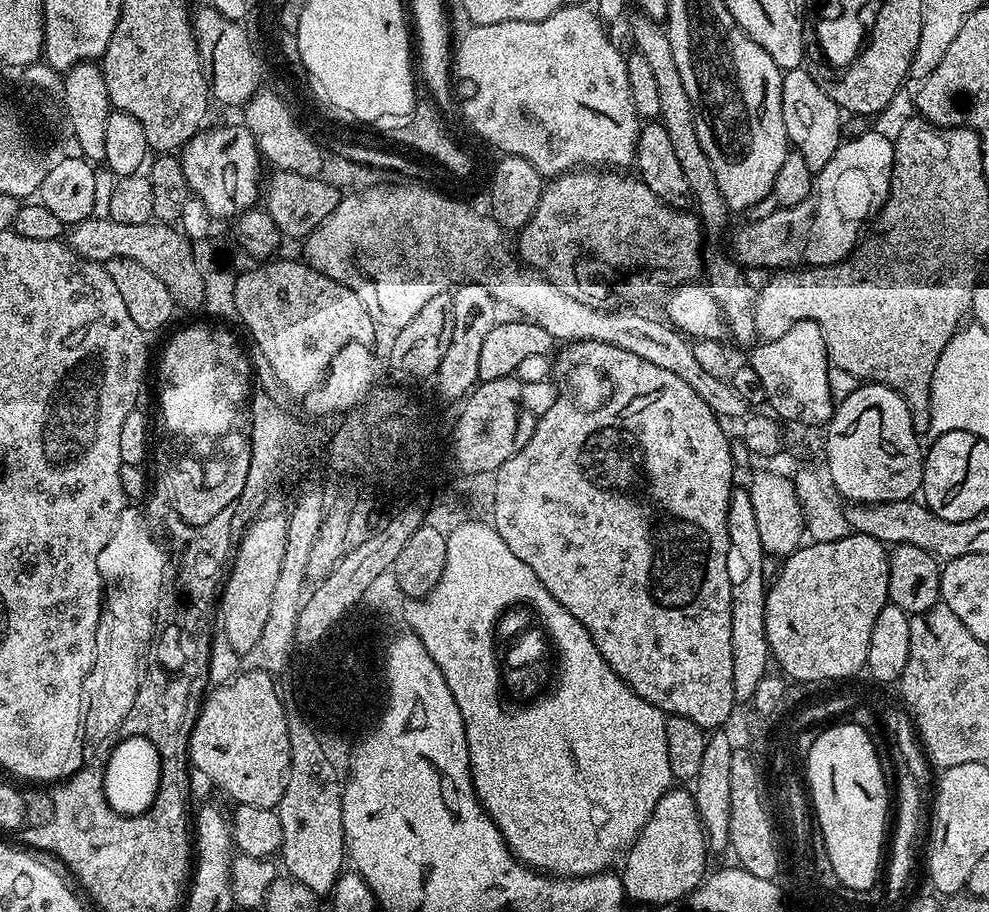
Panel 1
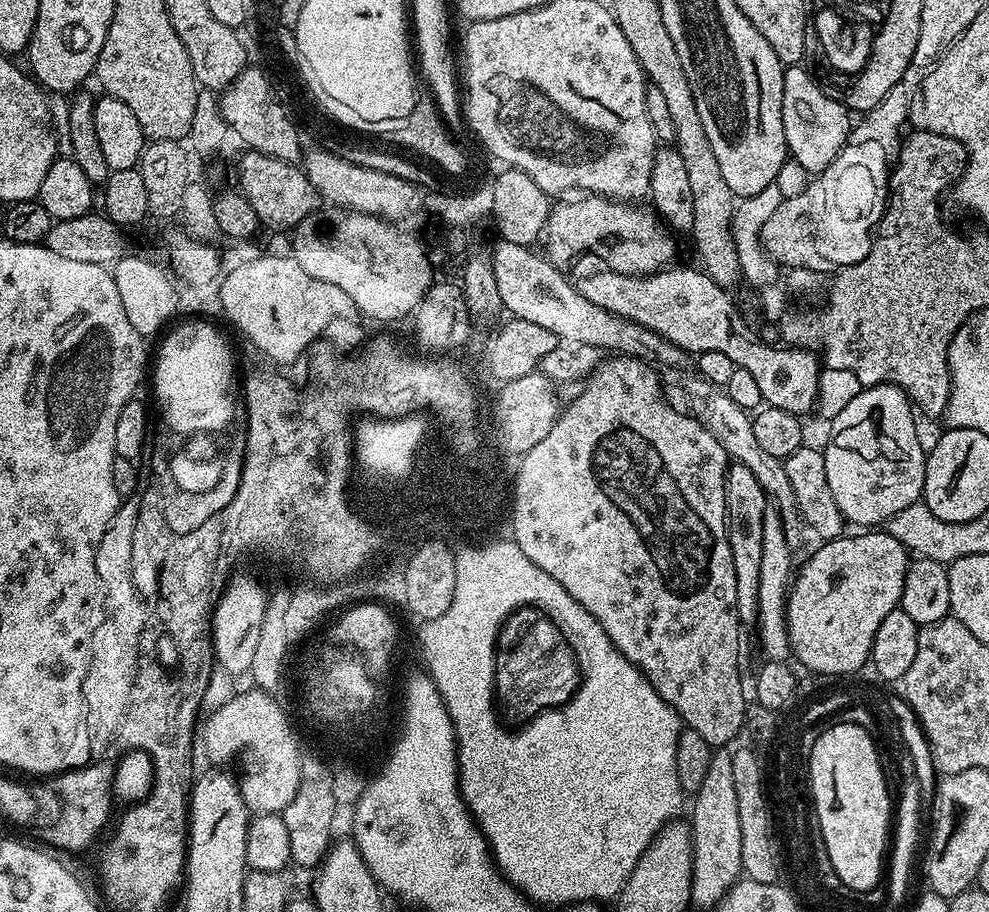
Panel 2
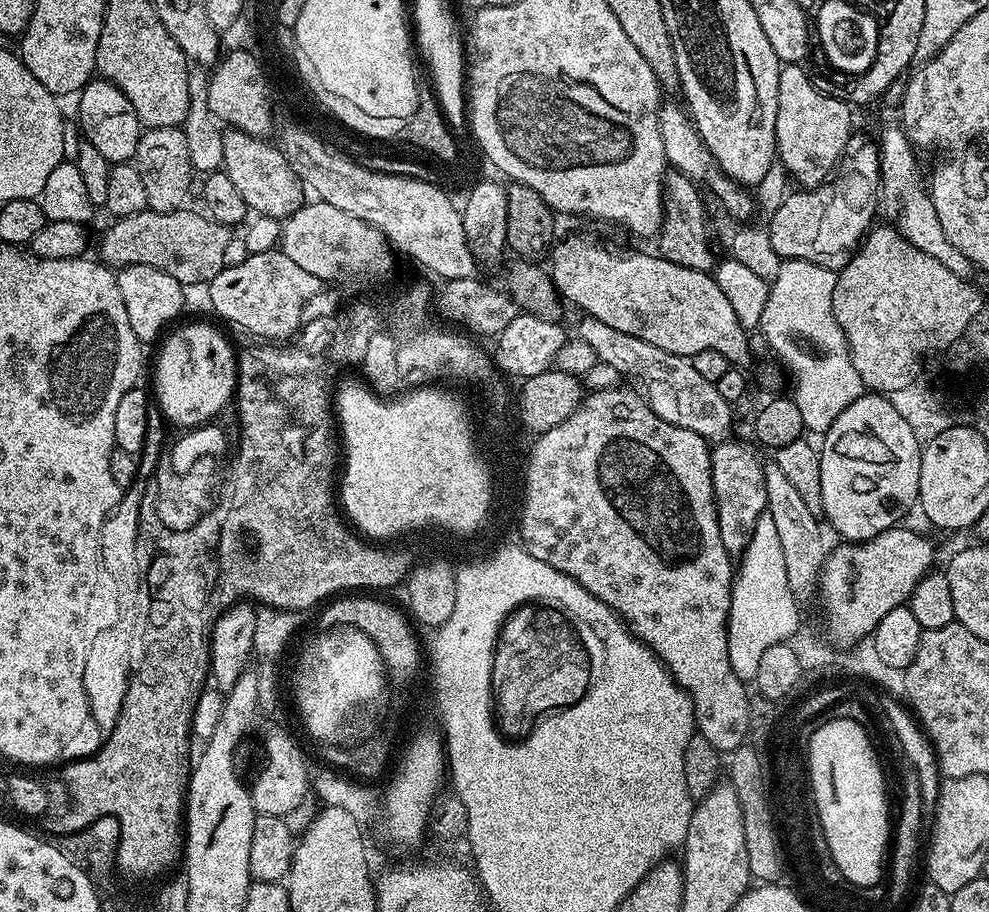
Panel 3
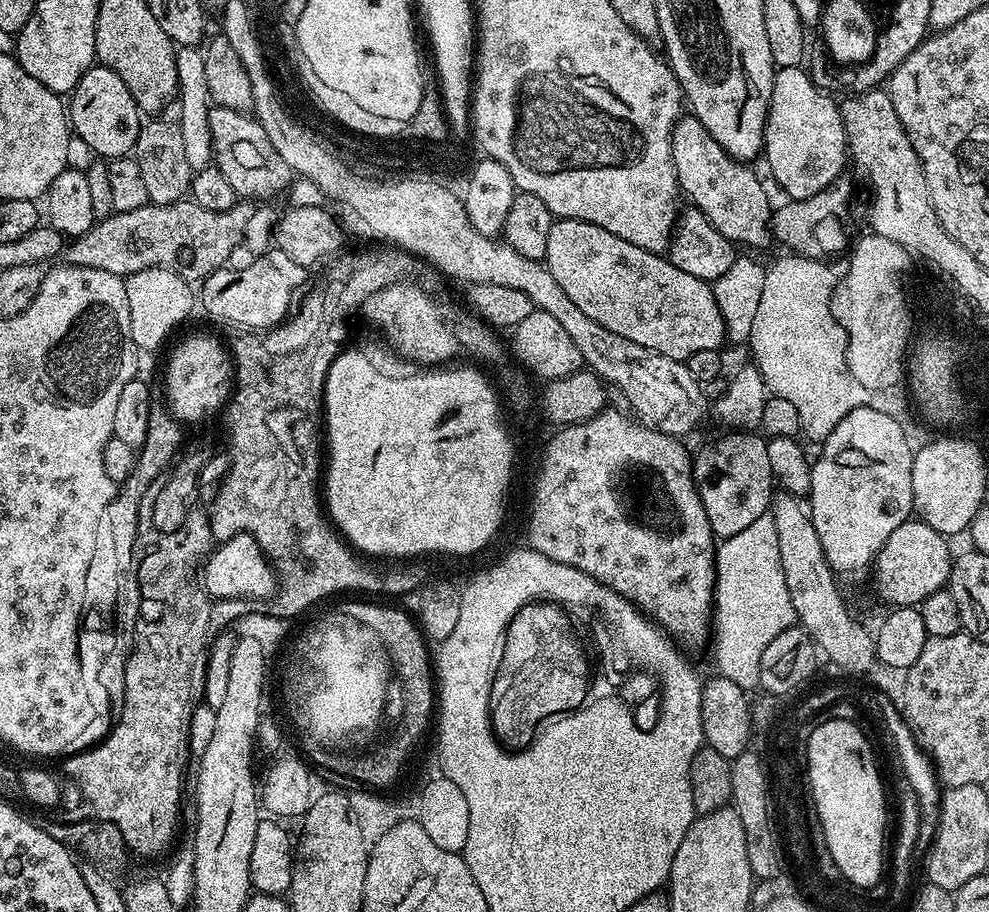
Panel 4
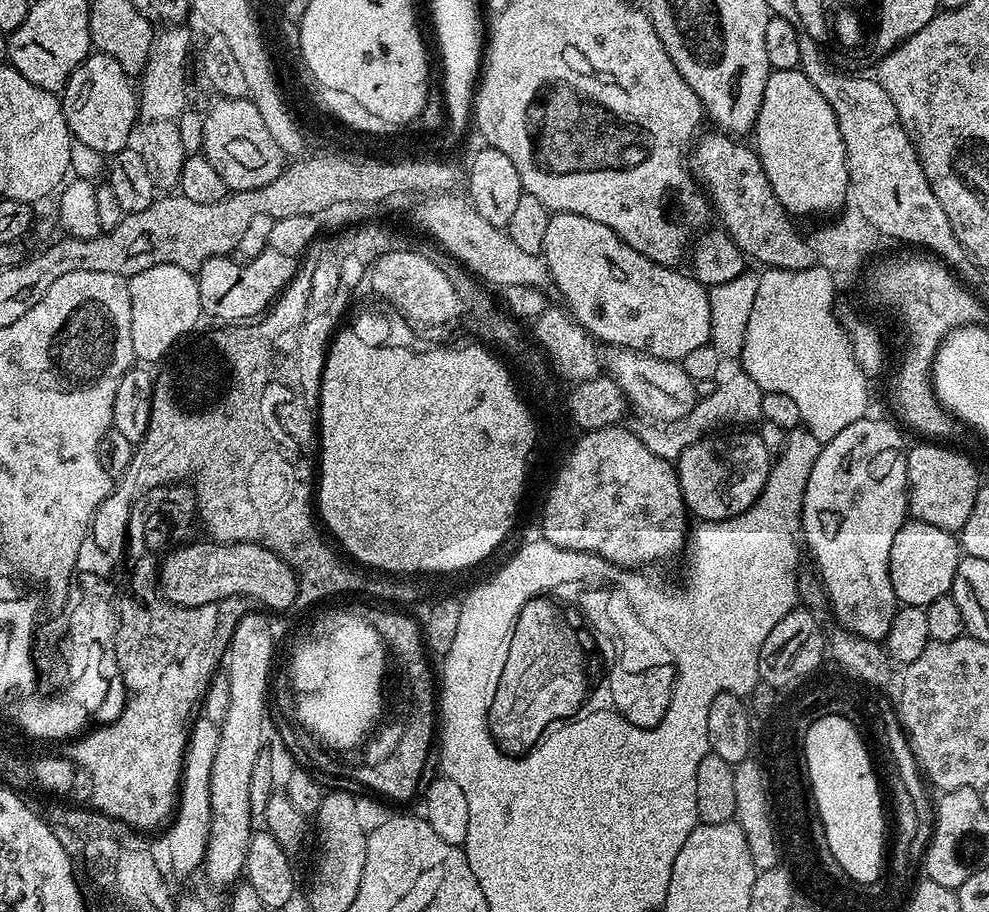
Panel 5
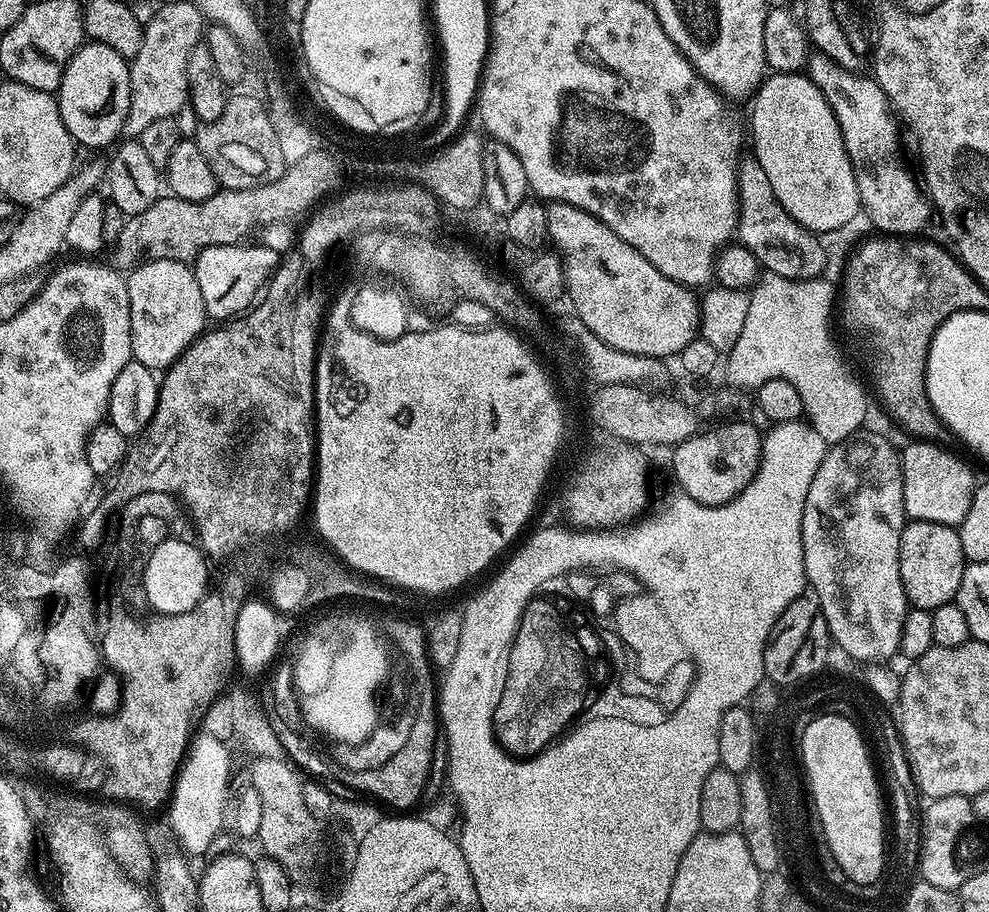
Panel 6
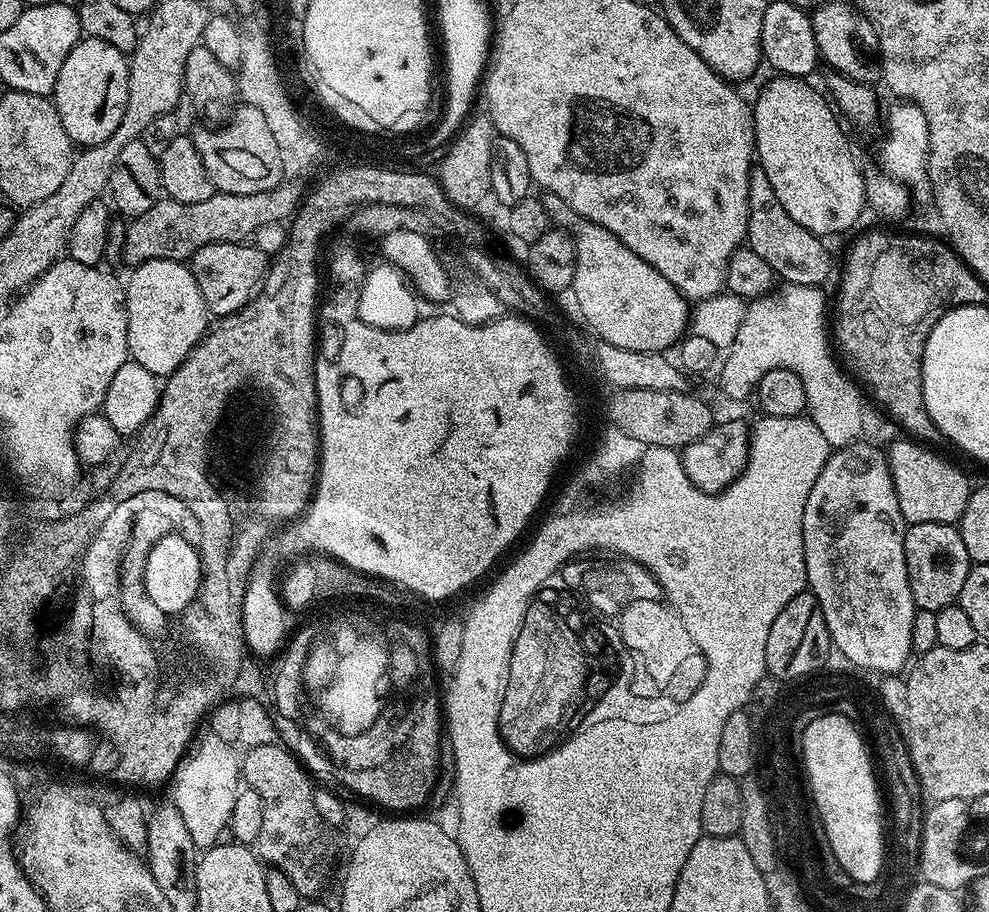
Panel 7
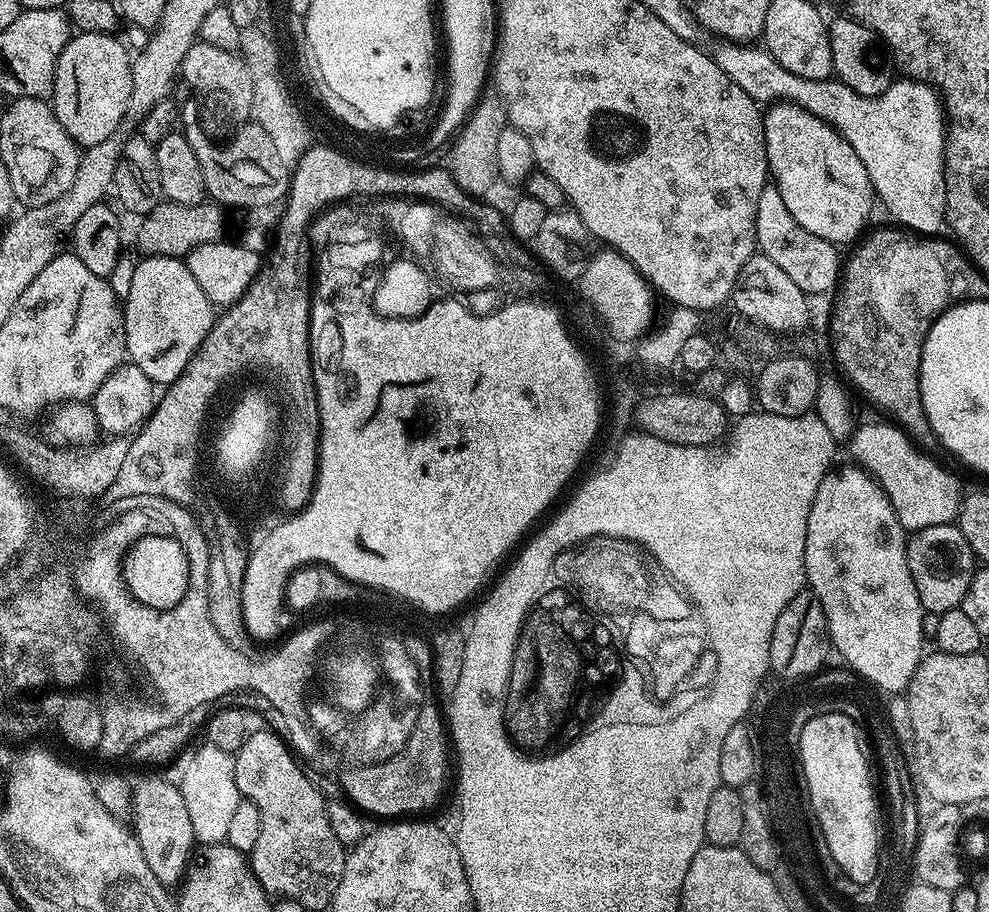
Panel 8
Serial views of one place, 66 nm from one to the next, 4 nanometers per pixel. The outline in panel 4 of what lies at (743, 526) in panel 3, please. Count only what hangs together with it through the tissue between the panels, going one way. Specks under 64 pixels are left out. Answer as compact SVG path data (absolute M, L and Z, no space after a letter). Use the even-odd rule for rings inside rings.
M749 431L725 434L693 457L693 480L699 490L700 501L713 535L722 540L740 534L754 525L758 518L767 515L776 488L770 470L767 439Z

